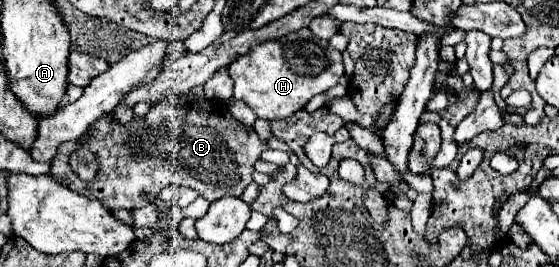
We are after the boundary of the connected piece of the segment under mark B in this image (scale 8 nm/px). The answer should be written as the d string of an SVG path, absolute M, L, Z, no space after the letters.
M168 101L156 103L146 117L132 119L128 125L110 121L110 117L100 117L94 123L96 135L88 139L90 151L94 151L100 165L92 181L80 181L68 169L68 155L76 145L64 145L50 167L52 179L66 179L66 187L78 191L86 197L96 197L106 209L114 211L120 207L140 209L158 197L158 191L166 185L186 185L196 189L208 201L216 201L226 195L242 197L246 185L252 183L254 163L268 145L256 135L248 125L238 123L238 127L224 127L224 113L232 117L226 105L216 105L216 101L204 101L194 107L192 115L180 115Z

